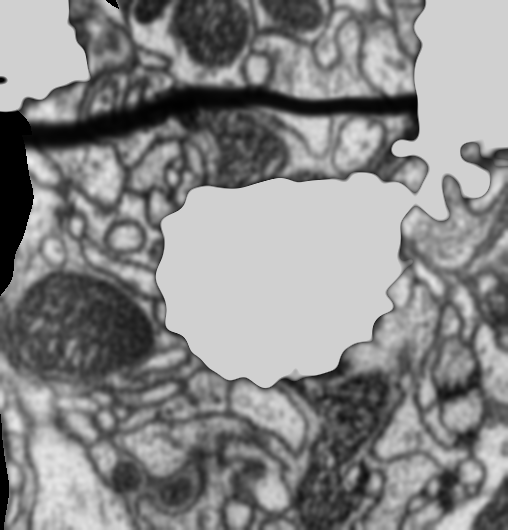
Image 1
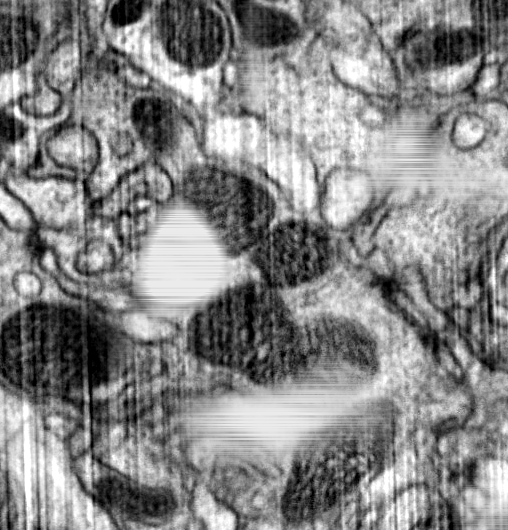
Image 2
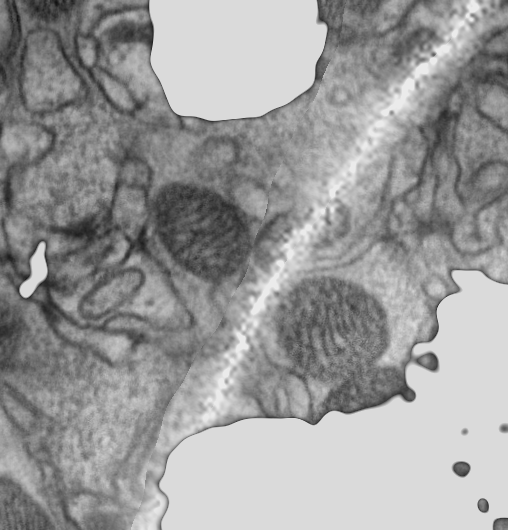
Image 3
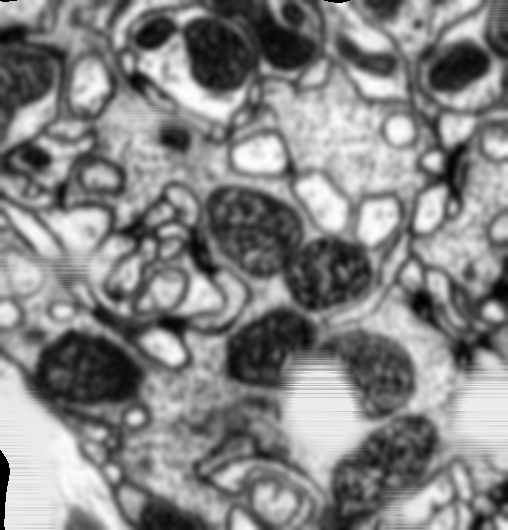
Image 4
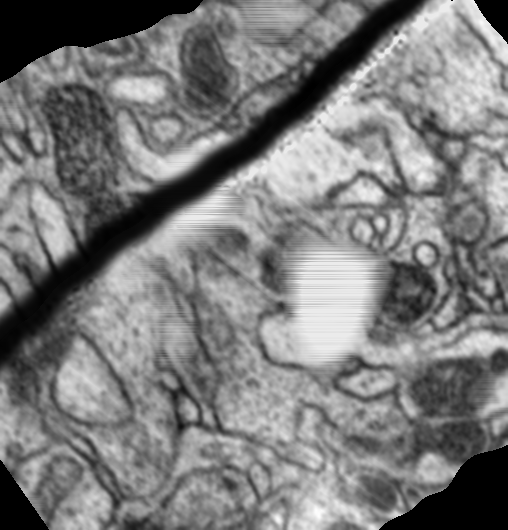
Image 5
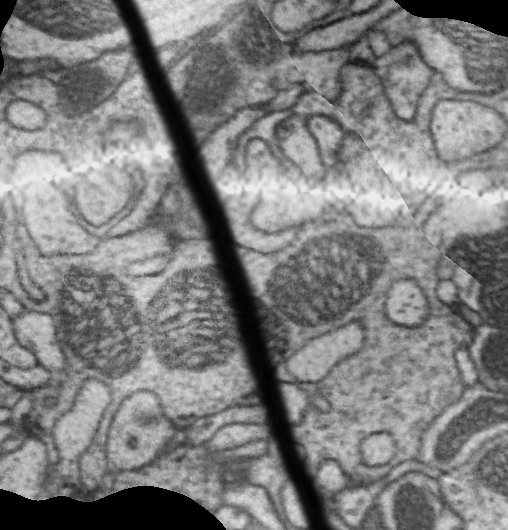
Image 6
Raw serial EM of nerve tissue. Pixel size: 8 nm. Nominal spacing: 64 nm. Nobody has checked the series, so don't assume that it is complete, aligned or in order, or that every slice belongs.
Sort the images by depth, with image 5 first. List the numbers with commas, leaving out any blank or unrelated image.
5, 1, 2, 4, 6, 3

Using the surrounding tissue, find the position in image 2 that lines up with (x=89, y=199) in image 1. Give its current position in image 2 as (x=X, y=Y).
(x=60, y=232)

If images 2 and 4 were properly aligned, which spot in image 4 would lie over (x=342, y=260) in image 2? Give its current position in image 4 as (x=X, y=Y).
(x=373, y=279)

